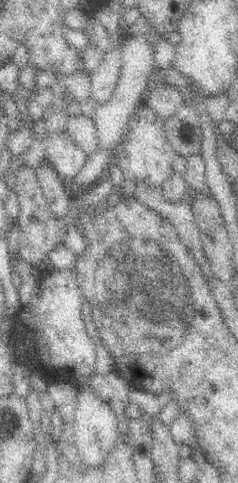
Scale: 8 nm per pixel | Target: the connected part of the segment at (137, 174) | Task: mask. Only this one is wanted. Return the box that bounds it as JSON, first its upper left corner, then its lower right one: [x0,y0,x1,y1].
[112,105,178,189]

